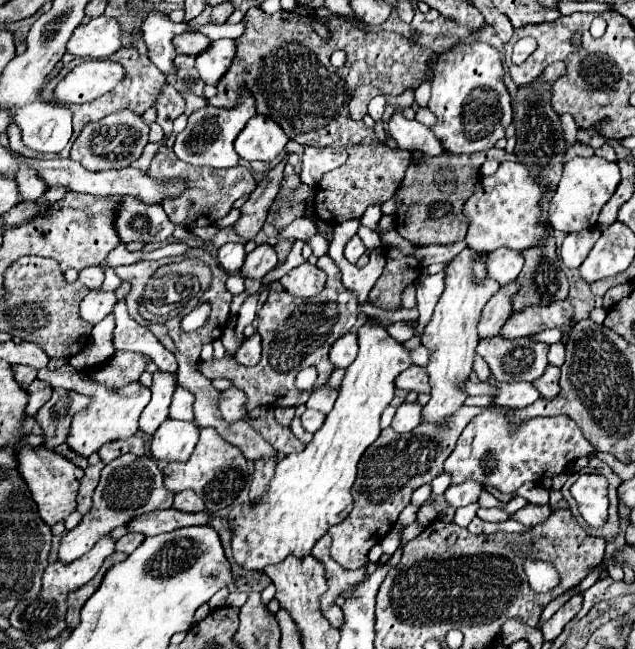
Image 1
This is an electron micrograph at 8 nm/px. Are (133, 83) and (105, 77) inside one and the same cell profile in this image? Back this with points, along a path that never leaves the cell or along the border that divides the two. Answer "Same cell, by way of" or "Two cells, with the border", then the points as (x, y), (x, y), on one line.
Two cells, with the border (67, 106), (84, 104), (104, 97), (105, 94), (114, 90), (116, 86), (123, 82), (126, 77), (125, 68), (120, 62), (113, 62), (108, 58)

